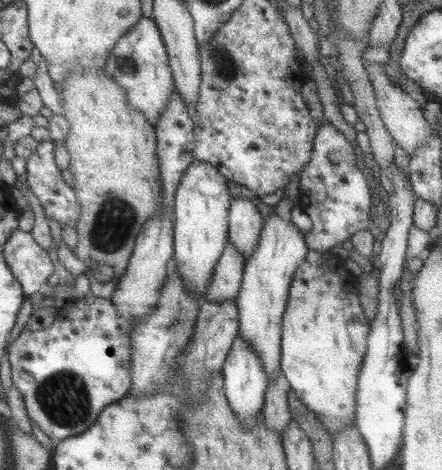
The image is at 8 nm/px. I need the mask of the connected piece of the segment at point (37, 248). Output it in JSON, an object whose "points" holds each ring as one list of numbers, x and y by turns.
{"points":[[16,229,5,251,8,263,23,282,28,295,42,290,49,291,48,280,56,272,56,266,48,249,36,242,31,231]]}

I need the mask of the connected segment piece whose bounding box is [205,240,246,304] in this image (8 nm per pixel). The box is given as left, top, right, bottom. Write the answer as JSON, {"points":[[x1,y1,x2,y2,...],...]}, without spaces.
{"points":[[227,240,224,253,214,268,212,280,208,285,205,300,220,304,225,300,236,300,241,289,246,261,236,247]]}

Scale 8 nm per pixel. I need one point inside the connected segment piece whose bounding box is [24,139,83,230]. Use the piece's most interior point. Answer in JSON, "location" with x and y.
{"location":[61,202]}

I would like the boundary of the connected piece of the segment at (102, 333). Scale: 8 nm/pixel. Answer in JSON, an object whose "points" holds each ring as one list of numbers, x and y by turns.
{"points":[[88,294,68,304,68,308,62,308,54,327,37,331,26,329,11,343,14,383,23,391,30,418,47,435,61,441,78,436,95,424,108,405,128,396,133,385,132,332,132,320,121,315,111,299]]}

